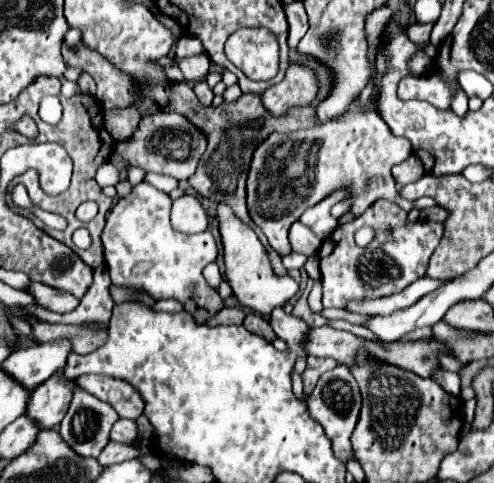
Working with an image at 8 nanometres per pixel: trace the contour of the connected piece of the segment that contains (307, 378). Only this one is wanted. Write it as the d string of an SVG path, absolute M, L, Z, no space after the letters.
M308 356L308 362L306 362L306 370L304 370L304 374L302 374L302 382L304 382L304 394L308 396L312 390L314 390L314 386L316 386L316 382L318 382L318 378L324 374L324 372L328 372L328 370L332 370L332 368L336 368L336 360L332 360L332 358L316 358L316 356Z

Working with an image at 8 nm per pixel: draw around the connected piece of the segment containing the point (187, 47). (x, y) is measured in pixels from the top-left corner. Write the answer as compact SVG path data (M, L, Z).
M184 36L180 38L178 46L176 46L176 58L184 58L184 56L198 56L204 54L202 42L196 36Z

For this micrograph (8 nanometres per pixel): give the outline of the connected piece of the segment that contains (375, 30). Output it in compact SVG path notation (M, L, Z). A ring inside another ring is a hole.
M385 6L372 12L368 16L368 22L366 22L366 32L368 32L368 42L370 42L370 58L374 58L374 52L376 52L376 46L380 44L380 34L382 34L382 28L386 24L386 20L391 18L393 11Z

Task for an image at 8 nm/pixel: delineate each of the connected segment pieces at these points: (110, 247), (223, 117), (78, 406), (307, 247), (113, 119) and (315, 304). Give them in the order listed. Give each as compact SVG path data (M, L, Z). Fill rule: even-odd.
M146 182L134 186L132 194L120 198L106 218L102 232L104 260L110 268L112 284L144 288L156 300L174 298L184 304L184 310L188 310L198 324L204 324L224 308L224 300L202 276L204 266L216 260L218 244L208 230L200 234L174 230L170 224L170 206L170 196L154 186Z
M168 82L168 84L160 84L160 86L164 86L164 88L158 94L152 94L154 102L158 106L164 106L164 110L184 114L194 126L198 126L208 136L208 150L204 152L204 158L200 160L196 174L188 180L190 186L200 196L206 196L214 202L224 202L224 204L232 206L234 214L244 224L248 224L258 234L264 248L268 248L266 236L256 228L256 224L252 222L248 208L246 208L246 178L248 178L248 166L252 160L252 150L256 150L256 146L260 142L264 142L264 138L268 138L268 134L274 134L274 132L288 134L288 132L312 126L314 108L312 106L294 106L292 110L288 110L288 114L274 116L272 112L264 110L264 106L260 102L260 94L244 94L240 100L236 100L232 104L222 104L222 106L214 108L214 106L202 106L188 82L176 82L176 84Z
M76 390L72 396L68 414L60 422L60 436L64 438L64 442L68 446L72 446L72 450L76 454L80 454L84 458L90 458L90 456L96 458L104 450L104 446L110 442L110 430L118 418L120 416L116 414L116 410L112 406L108 406L106 402L98 400L96 396L84 392L84 390Z
M294 222L290 228L290 244L292 244L294 252L314 256L314 254L318 254L322 240L316 238L316 234L312 234L312 230L308 230L308 226L304 226L302 222Z
M126 106L126 108L104 110L104 120L106 120L106 130L112 134L112 138L116 142L122 142L134 134L142 116L136 114L136 110L132 110L132 106Z
M318 280L318 282L314 282L314 286L312 286L312 292L310 292L310 296L308 296L308 304L310 304L310 308L314 310L314 312L322 312L322 282Z

